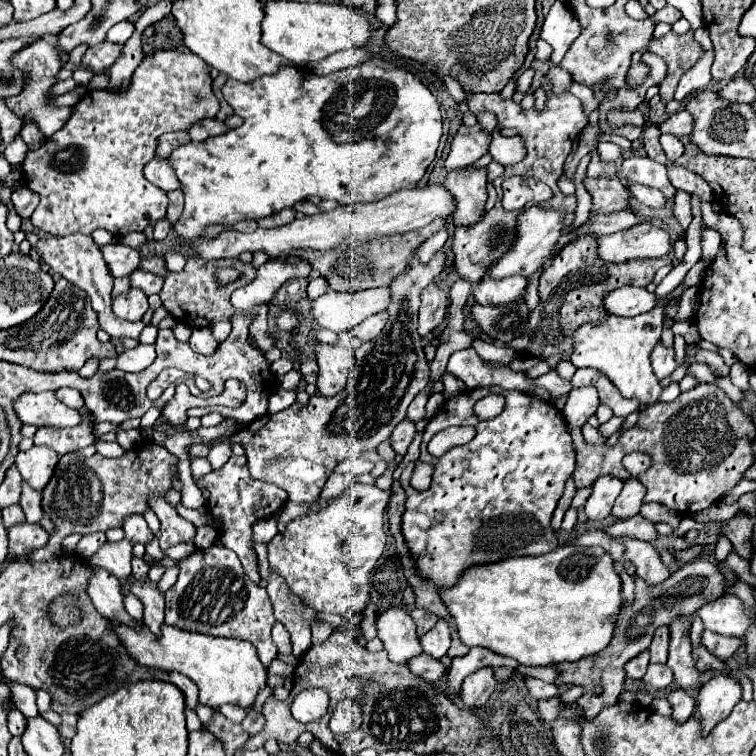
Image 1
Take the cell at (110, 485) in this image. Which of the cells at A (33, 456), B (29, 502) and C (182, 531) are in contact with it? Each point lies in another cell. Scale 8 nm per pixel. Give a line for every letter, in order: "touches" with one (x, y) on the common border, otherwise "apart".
A: touches (51, 476)
B: touches (40, 503)
C: touches (154, 494)

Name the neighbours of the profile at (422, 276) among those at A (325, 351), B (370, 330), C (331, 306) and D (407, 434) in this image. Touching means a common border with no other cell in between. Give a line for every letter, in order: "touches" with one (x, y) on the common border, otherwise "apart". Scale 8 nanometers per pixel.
A: touches (346, 381)
B: touches (382, 328)
C: touches (390, 299)
D: touches (395, 427)

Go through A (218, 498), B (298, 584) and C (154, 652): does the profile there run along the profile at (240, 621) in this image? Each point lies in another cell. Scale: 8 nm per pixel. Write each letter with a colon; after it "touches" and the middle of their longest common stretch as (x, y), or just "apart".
A: touches (240, 562)
B: apart
C: touches (220, 636)

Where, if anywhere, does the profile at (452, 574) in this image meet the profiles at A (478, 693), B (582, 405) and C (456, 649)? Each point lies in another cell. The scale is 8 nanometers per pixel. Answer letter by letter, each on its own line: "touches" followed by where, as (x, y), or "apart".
A: apart
B: touches (565, 419)
C: apart

